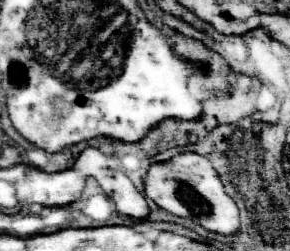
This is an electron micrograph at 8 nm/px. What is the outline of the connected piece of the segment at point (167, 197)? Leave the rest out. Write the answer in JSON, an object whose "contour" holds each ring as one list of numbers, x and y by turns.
{"contour":[[179,154,167,162,157,162,149,168,145,176,145,194,163,210,189,218,195,224,201,224,209,232,217,234,235,234,241,228,239,208,229,194,225,194,223,182,219,180,213,164,201,154]]}

